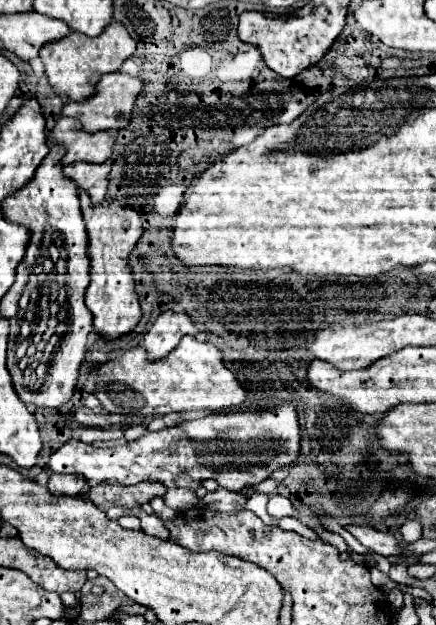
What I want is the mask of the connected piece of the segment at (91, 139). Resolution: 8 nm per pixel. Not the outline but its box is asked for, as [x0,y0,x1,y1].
[48,117,114,163]

